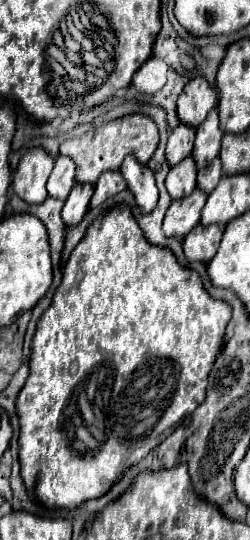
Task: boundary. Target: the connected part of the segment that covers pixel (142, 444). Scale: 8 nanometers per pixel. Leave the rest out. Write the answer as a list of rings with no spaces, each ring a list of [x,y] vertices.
[[[126,204],[114,206],[110,212],[96,218],[84,240],[74,248],[68,264],[64,266],[62,284],[58,286],[50,308],[40,316],[38,328],[32,342],[32,356],[30,356],[30,376],[20,390],[16,400],[18,418],[20,418],[20,476],[26,486],[30,498],[42,502],[48,508],[76,508],[86,500],[104,496],[114,482],[136,462],[146,458],[158,444],[166,440],[166,436],[174,430],[174,426],[204,400],[206,384],[210,368],[222,350],[224,344],[224,330],[230,320],[230,306],[224,300],[214,300],[202,286],[200,276],[192,268],[184,268],[176,262],[176,256],[168,248],[160,248],[150,244],[138,222],[134,220],[130,208]]]

